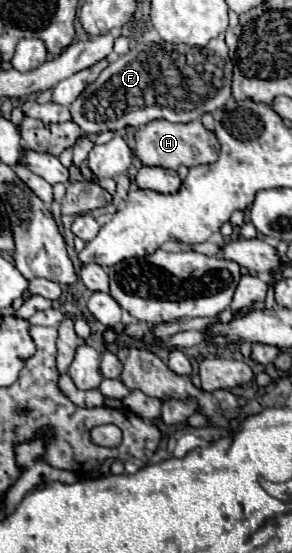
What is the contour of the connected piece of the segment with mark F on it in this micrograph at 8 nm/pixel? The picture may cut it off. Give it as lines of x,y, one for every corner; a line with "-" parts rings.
216,37
206,47
190,47
190,45
170,45
162,43
136,43
126,55
110,63
100,77
90,83
80,97
70,105
72,121
86,133
98,135
102,131
118,131
122,127
140,127
154,119
166,119
172,123
188,123
192,119
200,119
202,113
210,113
226,105
232,97
232,61
226,49
224,37

